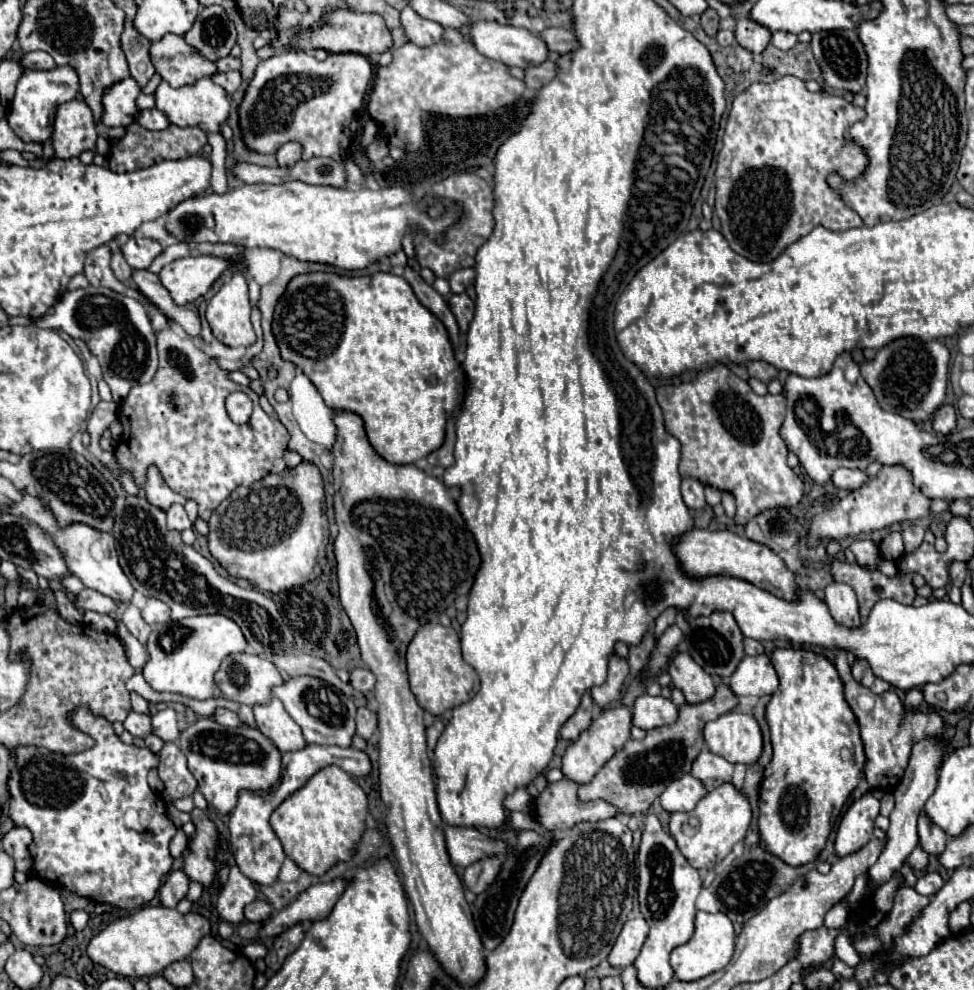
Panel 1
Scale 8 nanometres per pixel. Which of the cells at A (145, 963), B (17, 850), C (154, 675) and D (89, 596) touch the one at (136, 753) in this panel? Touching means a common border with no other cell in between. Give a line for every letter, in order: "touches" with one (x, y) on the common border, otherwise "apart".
A: touches (141, 907)
B: touches (30, 846)
C: apart
D: apart

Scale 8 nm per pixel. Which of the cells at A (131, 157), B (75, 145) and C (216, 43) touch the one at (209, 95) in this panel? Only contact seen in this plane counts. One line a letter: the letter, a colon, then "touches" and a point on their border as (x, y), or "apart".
A: touches (190, 126)
B: apart
C: apart

